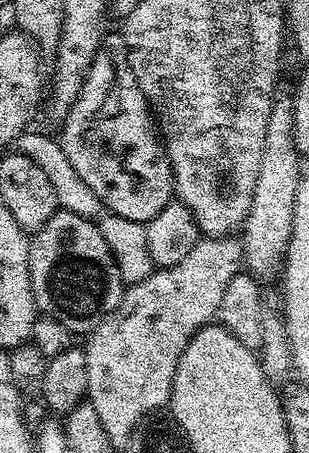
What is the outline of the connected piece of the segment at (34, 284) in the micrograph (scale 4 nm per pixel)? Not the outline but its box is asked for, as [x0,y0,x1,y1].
[28,208,124,334]

